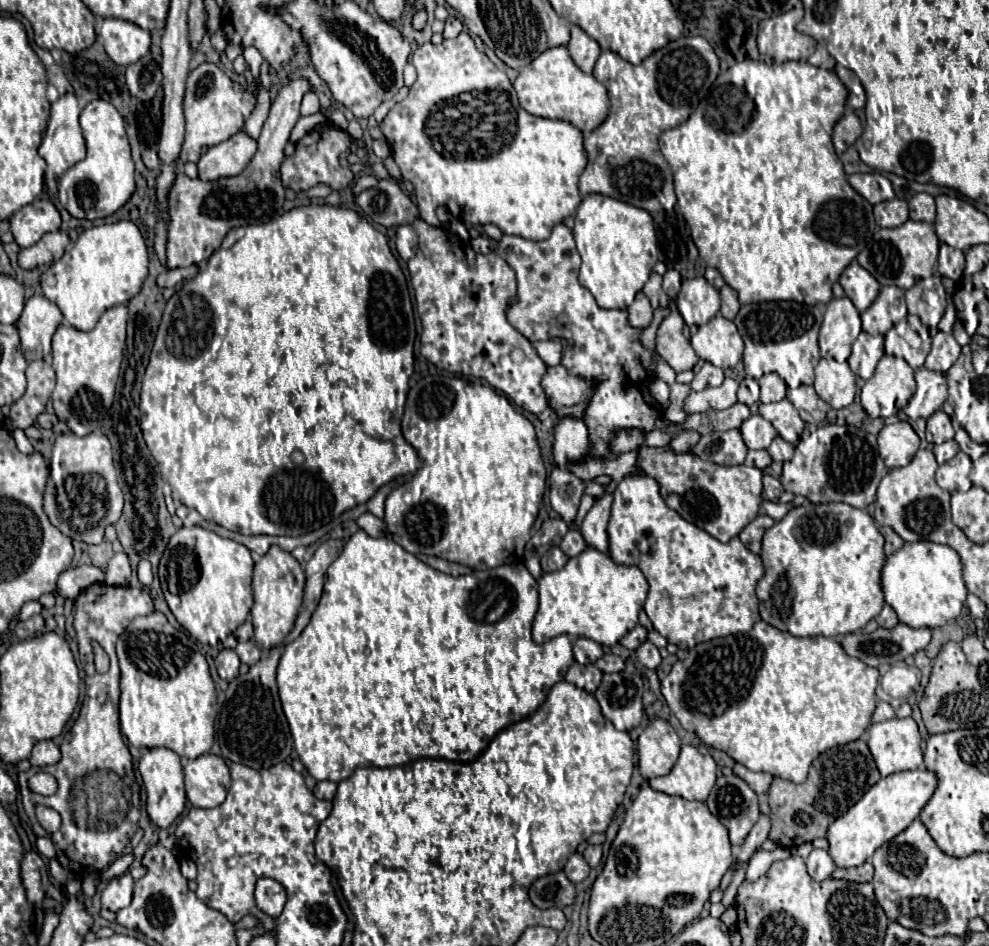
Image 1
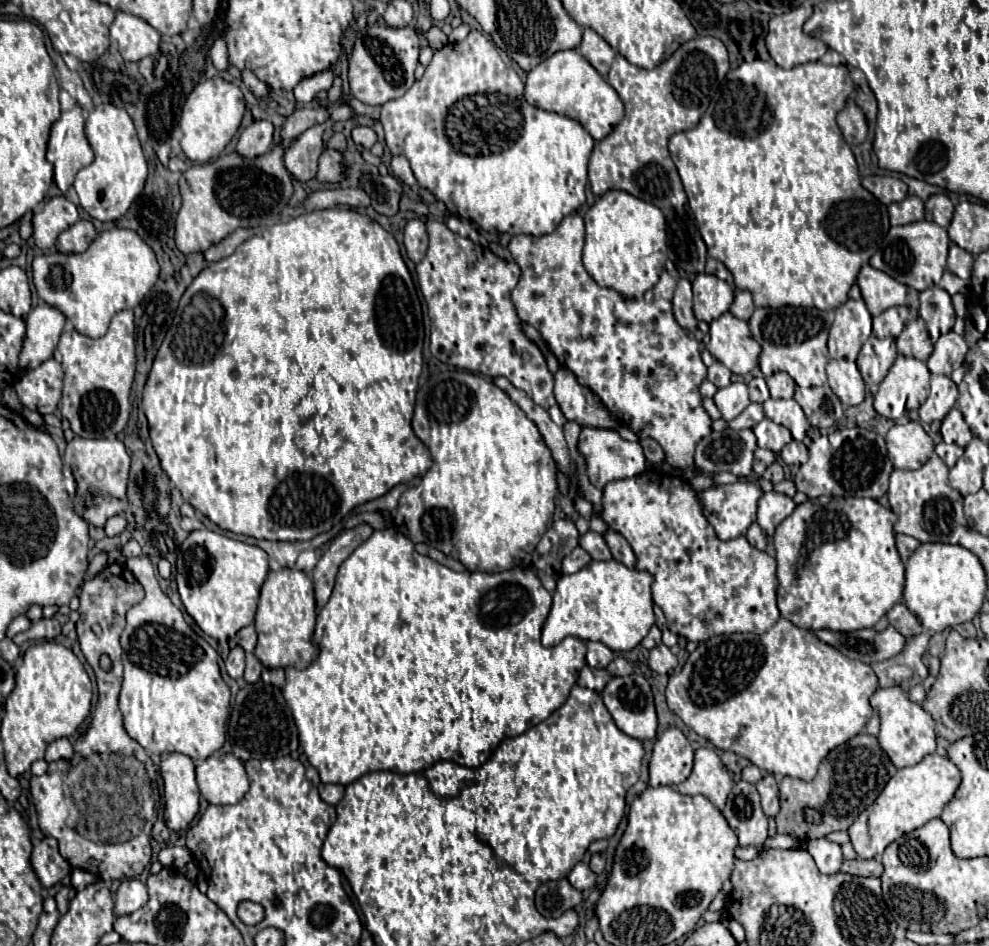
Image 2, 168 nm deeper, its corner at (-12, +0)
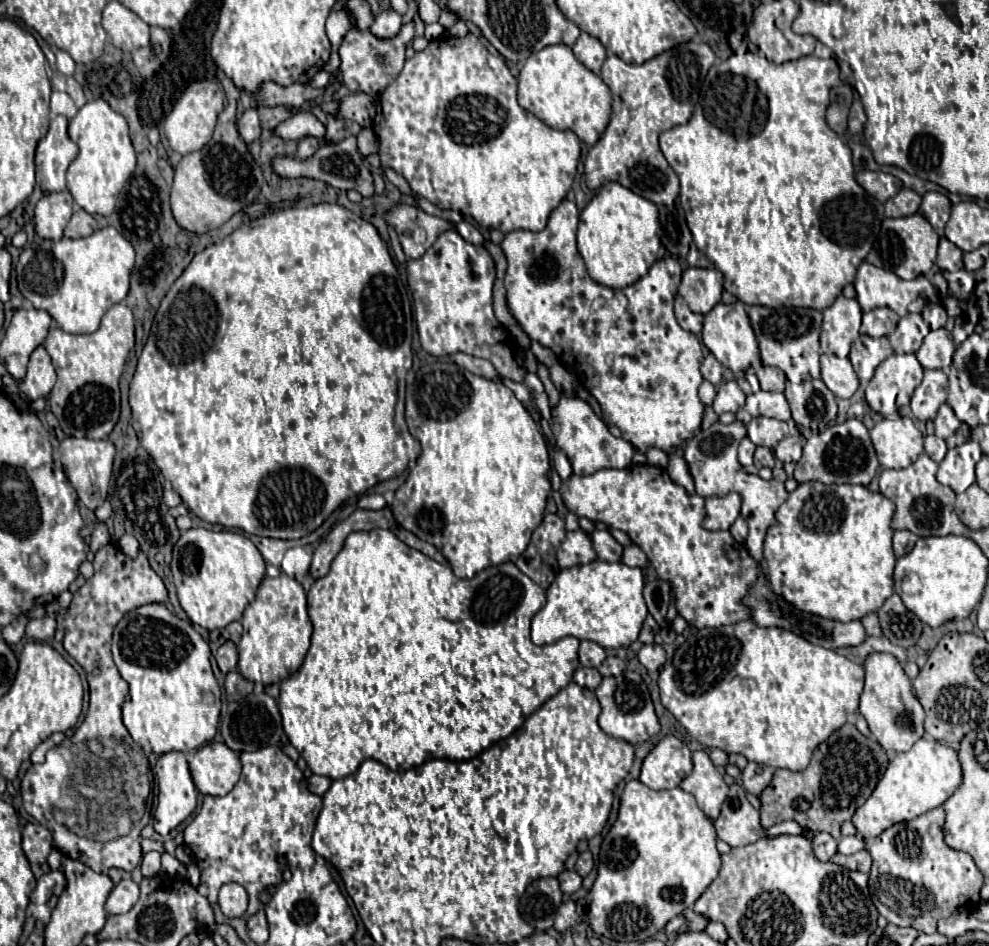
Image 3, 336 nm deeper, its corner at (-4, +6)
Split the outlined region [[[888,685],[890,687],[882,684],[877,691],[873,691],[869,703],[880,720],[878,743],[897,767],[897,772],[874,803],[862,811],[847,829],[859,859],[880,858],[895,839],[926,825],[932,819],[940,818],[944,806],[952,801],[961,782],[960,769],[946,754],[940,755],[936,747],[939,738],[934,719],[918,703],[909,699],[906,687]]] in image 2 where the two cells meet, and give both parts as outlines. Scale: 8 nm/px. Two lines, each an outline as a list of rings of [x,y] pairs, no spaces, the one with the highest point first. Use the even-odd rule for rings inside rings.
[[[882,684],[877,691],[873,691],[869,697],[869,703],[880,720],[878,743],[886,755],[890,757],[897,769],[916,765],[924,756],[939,751],[936,740],[939,741],[935,732],[935,721],[930,714],[918,703],[909,699],[906,687]]]
[[[937,751],[924,756],[920,763],[901,769],[886,783],[870,807],[862,811],[847,829],[857,858],[880,858],[883,851],[905,833],[940,818],[944,806],[952,801],[961,782],[961,771],[944,753]]]

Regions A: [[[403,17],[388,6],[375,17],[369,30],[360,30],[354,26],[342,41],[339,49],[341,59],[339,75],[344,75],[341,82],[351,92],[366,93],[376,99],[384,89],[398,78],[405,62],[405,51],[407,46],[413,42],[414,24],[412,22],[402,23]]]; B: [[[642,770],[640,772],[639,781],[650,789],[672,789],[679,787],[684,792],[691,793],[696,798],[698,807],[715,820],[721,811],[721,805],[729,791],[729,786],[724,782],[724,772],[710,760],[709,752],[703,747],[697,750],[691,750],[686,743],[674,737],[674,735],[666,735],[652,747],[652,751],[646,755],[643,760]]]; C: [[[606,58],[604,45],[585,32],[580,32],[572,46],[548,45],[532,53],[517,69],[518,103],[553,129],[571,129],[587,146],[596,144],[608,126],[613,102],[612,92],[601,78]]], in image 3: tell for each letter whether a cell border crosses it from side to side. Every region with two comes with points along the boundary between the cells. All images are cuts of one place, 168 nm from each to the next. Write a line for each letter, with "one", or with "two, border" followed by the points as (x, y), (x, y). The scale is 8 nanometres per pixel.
A: two, border (403, 23), (398, 32), (389, 37), (378, 36), (371, 30), (368, 30)
B: two, border (692, 751), (691, 770), (679, 785)
C: two, border (571, 46), (573, 54), (600, 76)

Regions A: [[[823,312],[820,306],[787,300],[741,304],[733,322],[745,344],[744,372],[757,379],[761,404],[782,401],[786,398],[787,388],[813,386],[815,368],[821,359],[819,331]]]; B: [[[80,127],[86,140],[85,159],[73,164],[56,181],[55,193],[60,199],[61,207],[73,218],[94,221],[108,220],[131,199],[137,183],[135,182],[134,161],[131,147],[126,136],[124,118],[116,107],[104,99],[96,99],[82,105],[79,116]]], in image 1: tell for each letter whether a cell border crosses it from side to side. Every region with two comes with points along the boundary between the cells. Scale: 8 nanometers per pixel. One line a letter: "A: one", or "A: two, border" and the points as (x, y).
A: two, border (757, 379), (764, 373), (772, 372), (787, 387)
B: one

